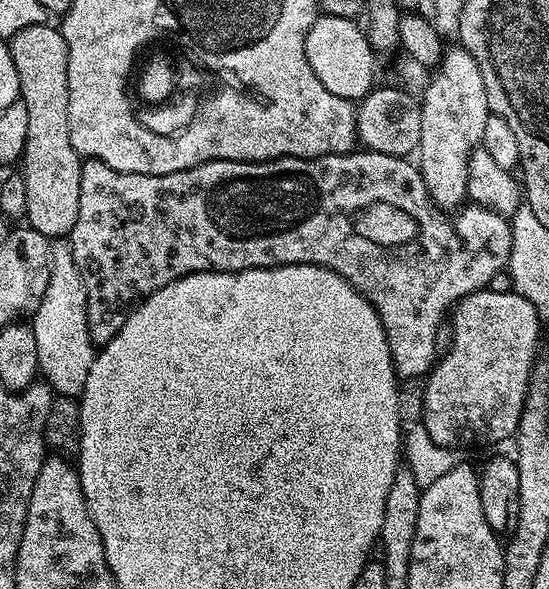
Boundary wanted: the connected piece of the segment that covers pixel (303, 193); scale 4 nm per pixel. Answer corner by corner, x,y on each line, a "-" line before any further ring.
371,151
335,153
325,157
280,157
277,161
207,161
186,171
174,171
170,175
138,175
114,171
106,163
85,160
80,166
80,194
78,195
78,219
70,234
74,263
82,275
86,287
86,319
92,344
102,347
118,335
129,313
154,291
182,279
188,273
237,273
247,269
273,269
279,265
317,265
342,275
372,304
380,316
390,343
390,355
397,378
412,381
415,377
427,378
438,360
436,353
436,324
445,320
446,314
461,297
489,288
496,273
509,268
511,259
511,231
509,218
490,211
481,205
465,204
455,215
439,209
428,194
419,168
411,165
408,157
382,155

